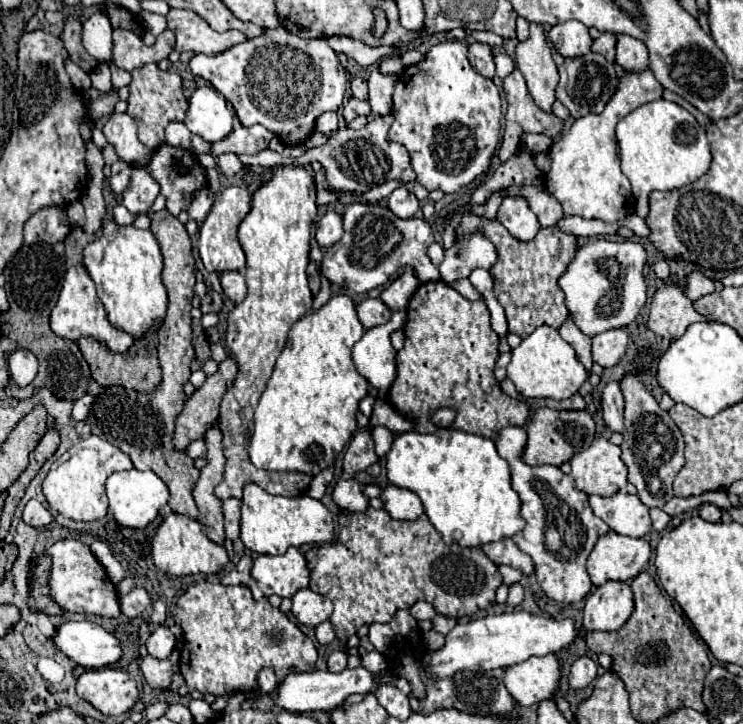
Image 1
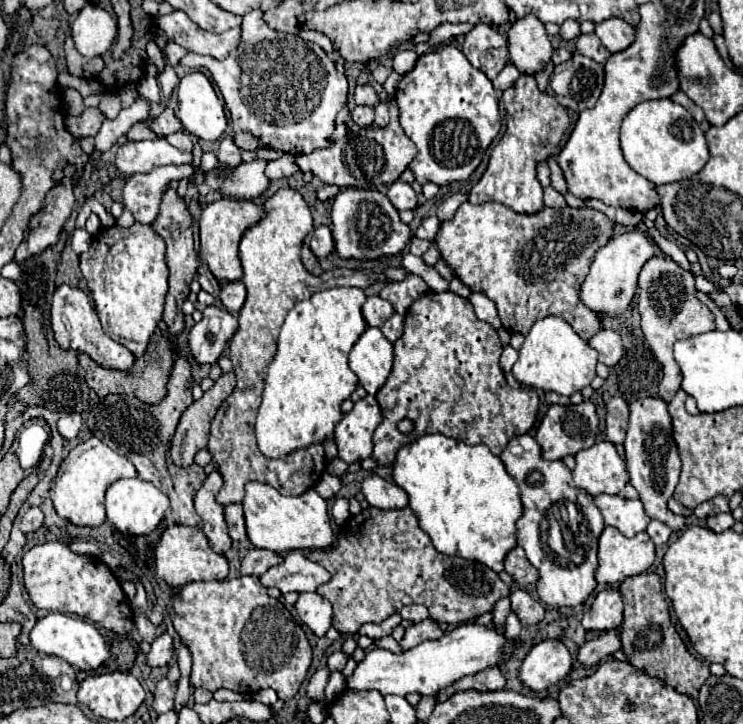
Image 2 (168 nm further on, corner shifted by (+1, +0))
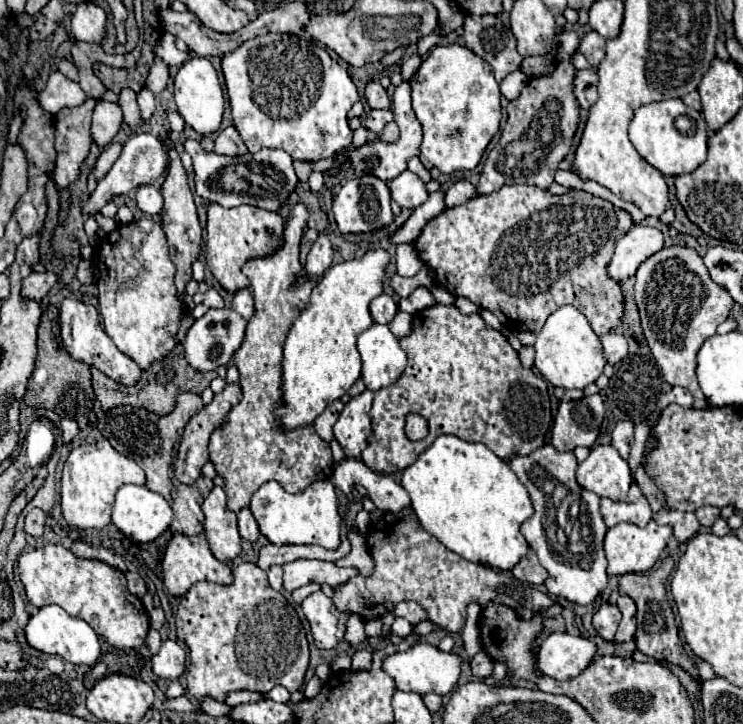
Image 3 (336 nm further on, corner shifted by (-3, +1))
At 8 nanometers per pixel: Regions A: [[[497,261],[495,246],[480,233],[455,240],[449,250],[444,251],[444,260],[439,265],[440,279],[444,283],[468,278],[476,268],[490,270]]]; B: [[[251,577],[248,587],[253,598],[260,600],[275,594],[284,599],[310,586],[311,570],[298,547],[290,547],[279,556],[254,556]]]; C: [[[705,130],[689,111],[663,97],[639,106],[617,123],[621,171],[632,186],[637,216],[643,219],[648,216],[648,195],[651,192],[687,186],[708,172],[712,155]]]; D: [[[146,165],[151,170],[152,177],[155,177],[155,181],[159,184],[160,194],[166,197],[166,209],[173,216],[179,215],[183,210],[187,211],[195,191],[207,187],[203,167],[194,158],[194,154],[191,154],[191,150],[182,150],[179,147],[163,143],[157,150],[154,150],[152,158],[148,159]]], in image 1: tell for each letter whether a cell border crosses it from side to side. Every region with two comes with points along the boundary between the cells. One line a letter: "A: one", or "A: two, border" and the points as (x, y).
A: one
B: one
C: one
D: one

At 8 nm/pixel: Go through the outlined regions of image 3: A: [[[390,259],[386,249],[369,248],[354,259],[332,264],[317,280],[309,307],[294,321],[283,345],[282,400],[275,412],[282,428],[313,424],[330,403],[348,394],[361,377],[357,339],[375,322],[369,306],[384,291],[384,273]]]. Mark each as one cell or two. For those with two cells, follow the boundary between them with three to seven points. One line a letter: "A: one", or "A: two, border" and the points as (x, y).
A: one

